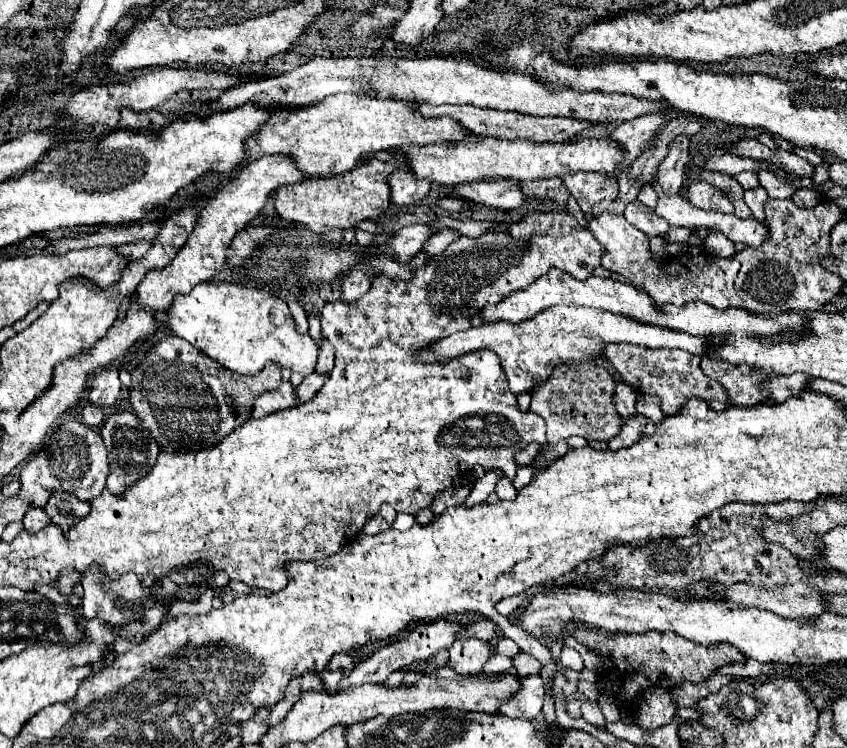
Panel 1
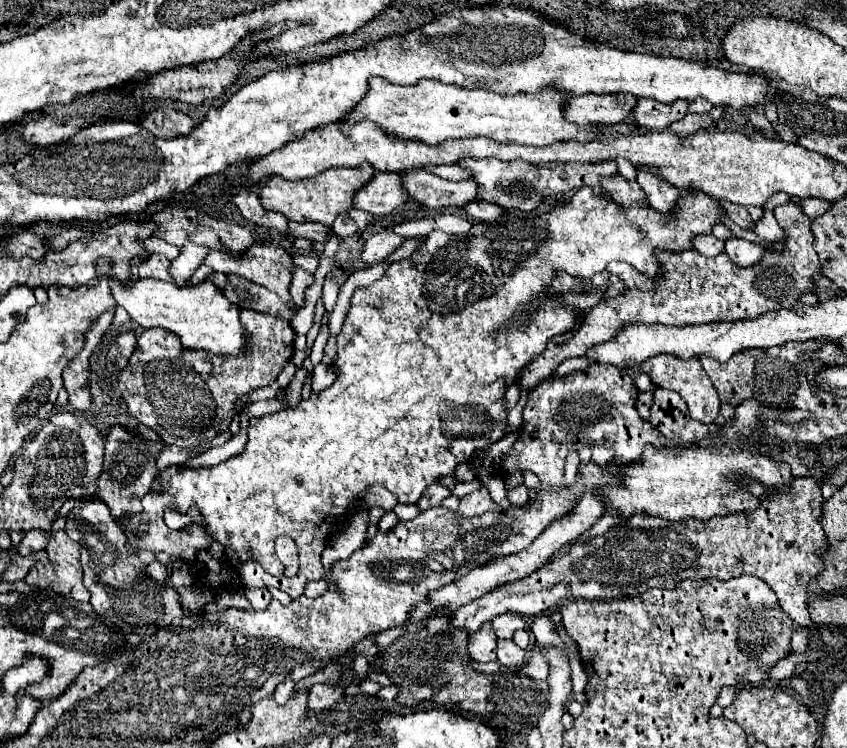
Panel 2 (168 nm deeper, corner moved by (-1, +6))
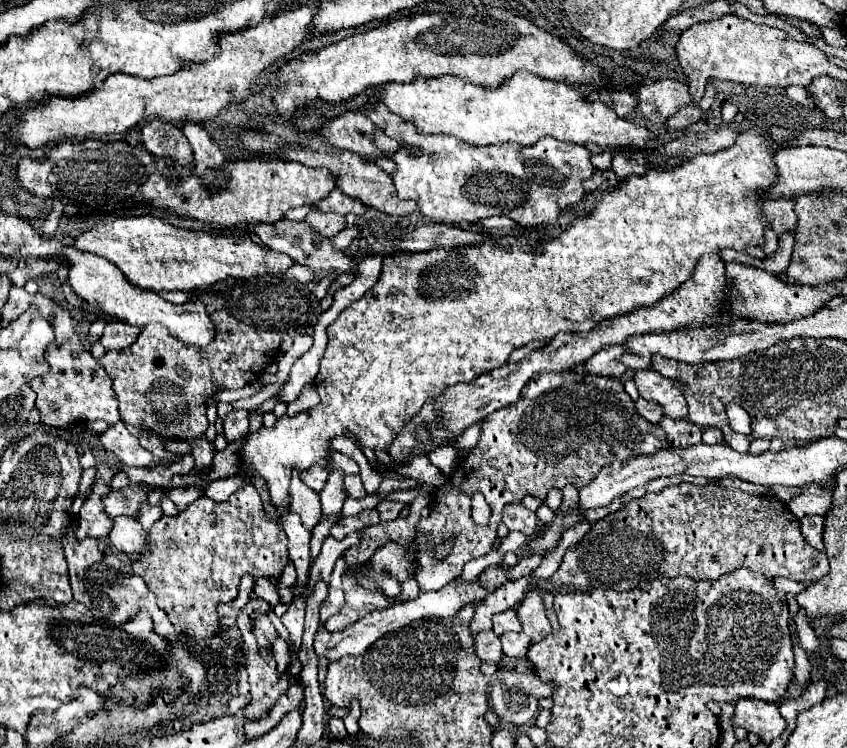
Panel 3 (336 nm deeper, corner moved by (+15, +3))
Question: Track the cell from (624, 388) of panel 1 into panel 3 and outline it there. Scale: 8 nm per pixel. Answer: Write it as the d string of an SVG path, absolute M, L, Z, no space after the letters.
M640 398L640 400L636 402L636 408L638 408L640 416L644 416L646 420L650 420L650 422L654 422L654 424L658 424L658 422L662 420L662 416L664 416L662 406L656 404L656 402L648 402L648 400L642 400L642 398Z

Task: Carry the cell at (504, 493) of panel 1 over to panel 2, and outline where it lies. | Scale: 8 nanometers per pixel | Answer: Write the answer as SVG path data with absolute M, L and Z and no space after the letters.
M516 485L516 487L508 489L508 501L512 505L524 505L524 503L528 503L528 499L530 499L530 495L528 495L526 485Z

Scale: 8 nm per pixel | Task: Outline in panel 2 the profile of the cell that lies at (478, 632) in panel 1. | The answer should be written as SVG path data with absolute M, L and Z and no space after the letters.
M502 613L500 617L492 619L492 631L496 633L498 639L512 639L514 631L524 629L524 627L526 627L526 623L514 613Z

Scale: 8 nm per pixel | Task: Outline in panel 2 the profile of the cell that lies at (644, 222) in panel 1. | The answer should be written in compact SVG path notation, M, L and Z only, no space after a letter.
M616 175L616 177L612 177L612 179L601 177L600 182L604 189L612 195L612 199L614 199L618 205L622 205L622 207L626 207L626 209L628 209L630 205L634 205L634 203L640 203L640 205L648 207L647 197L636 180L626 181L624 177Z

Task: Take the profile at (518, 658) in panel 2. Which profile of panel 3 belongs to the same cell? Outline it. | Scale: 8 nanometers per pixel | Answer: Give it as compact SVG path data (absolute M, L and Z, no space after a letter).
M484 630L474 636L474 650L482 662L500 662L502 658L500 638L496 638L492 630Z

